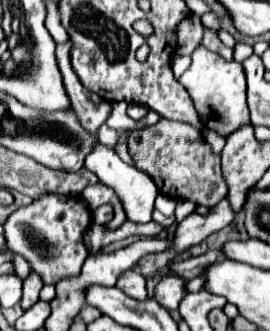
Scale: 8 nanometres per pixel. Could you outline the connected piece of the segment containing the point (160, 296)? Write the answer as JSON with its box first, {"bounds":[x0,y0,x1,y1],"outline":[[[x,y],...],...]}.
{"bounds":[155,274,185,310],"outline":[[[171,274],[163,276],[161,282],[155,286],[155,300],[165,310],[177,310],[183,294],[185,294],[185,282],[181,282],[181,278],[173,278]]]}

